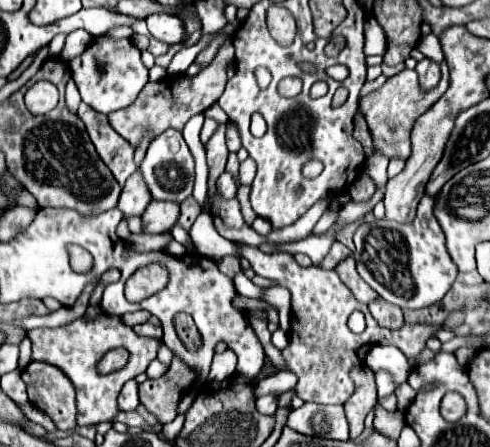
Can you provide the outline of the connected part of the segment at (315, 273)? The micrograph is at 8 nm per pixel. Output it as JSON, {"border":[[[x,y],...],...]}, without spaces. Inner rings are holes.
{"border":[[[243,246],[241,254],[247,258],[255,274],[273,280],[277,286],[283,286],[291,292],[291,328],[287,332],[289,346],[281,352],[289,372],[297,376],[293,392],[307,402],[317,404],[345,404],[355,392],[355,384],[349,378],[353,368],[365,366],[365,356],[373,346],[395,346],[409,360],[415,360],[423,350],[429,338],[435,336],[441,326],[433,324],[409,324],[405,322],[397,330],[383,328],[375,322],[369,308],[355,300],[351,290],[339,280],[335,270],[323,270],[317,266],[303,268],[291,254],[265,254],[259,248]],[[361,310],[367,318],[367,328],[361,334],[353,334],[347,326],[351,312]]]}

